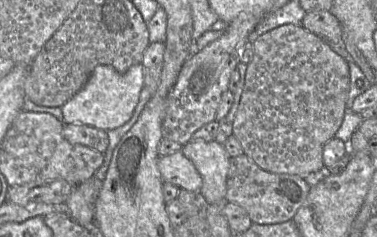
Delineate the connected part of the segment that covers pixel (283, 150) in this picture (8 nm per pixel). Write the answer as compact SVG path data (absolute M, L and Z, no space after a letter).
M285 24L278 26L260 35L253 42L253 56L251 61L247 64L243 92L238 110L233 120L232 135L234 135L240 142L244 154L246 154L261 169L271 173L292 174L305 178L310 173L316 172L324 166L322 157L323 147L330 139L335 138L335 134L342 124L346 112L346 102L349 90L350 72L348 62L333 51L327 42L309 32L301 25Z

